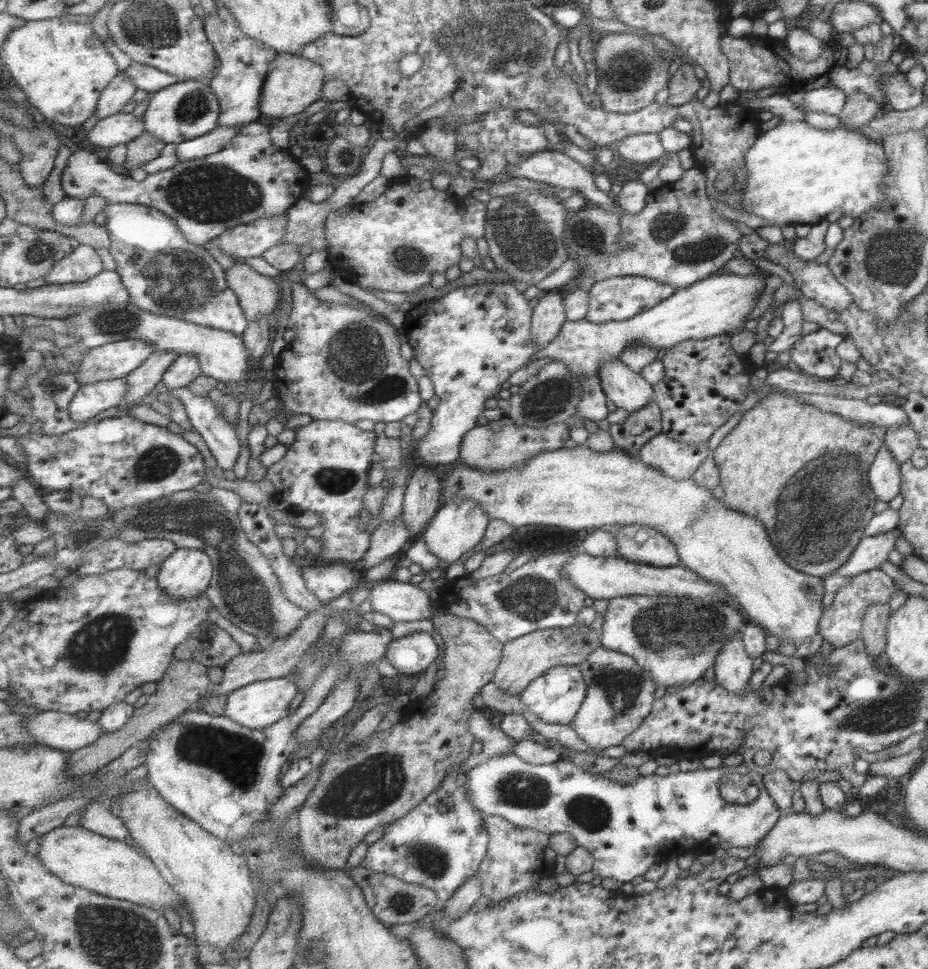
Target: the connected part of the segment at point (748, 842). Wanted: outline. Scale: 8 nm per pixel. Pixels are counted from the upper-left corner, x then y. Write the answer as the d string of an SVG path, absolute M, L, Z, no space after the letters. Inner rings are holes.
M516 752L496 756L469 772L468 796L476 802L476 808L485 818L502 816L517 826L540 830L551 836L565 833L576 836L579 846L588 848L595 858L593 873L601 879L612 878L623 883L646 874L650 866L673 855L695 850L727 850L732 846L755 847L781 818L776 802L766 790L763 775L743 764L709 769L702 767L678 774L656 772L628 782L614 782L603 774L590 773L586 765L581 765L580 760L574 764L564 758L558 762L536 765L526 762ZM729 771L750 775L759 788L756 800L748 804L732 804L722 798L719 782L721 776Z

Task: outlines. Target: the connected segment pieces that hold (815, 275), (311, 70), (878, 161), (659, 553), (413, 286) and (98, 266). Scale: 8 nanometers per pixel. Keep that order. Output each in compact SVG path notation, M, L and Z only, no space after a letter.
M786 239L772 244L767 249L766 258L785 267L794 277L801 294L816 300L827 309L844 310L855 302L848 290L836 281L826 264L816 264L814 260L798 257Z
M279 53L271 66L267 85L264 87L263 114L287 119L305 113L320 99L325 98L327 82L326 68L320 62L304 58L299 54Z
M783 93L749 102L738 98L735 102L756 112L760 108L782 116L780 124L760 133L746 153L745 166L750 177L742 194L743 212L763 218L768 223L766 227L782 227L783 224L818 224L837 209L842 210L844 217L856 221L875 206L885 204L886 194L878 190L888 173L883 144L842 124L832 130L810 126L806 115Z
M624 525L613 532L619 542L618 555L633 563L667 567L680 562L676 544L652 527Z
M394 180L389 183L384 194L372 202L366 204L366 210L354 210L347 216L340 216L340 212L331 212L327 221L328 251L332 261L341 267L350 270L358 284L364 290L372 289L399 293L412 293L432 282L432 278L438 273L446 274L452 266L458 266L464 260L463 243L468 236L480 239L486 238L488 223L488 206L480 200L476 200L476 208L480 208L474 214L462 211L462 200L452 196L448 190L438 190L429 180Z
M83 244L73 254L54 264L46 272L44 280L51 284L87 282L105 271L104 260L98 250Z

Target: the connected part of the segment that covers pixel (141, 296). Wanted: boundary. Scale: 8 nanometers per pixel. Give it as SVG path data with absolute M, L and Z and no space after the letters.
M109 203L105 209L107 224L113 244L111 254L117 261L117 272L130 290L130 304L148 311L176 318L188 319L200 325L227 330L244 337L251 325L247 311L239 295L230 287L226 270L222 264L204 248L192 243L180 229L176 219L156 208L125 203Z

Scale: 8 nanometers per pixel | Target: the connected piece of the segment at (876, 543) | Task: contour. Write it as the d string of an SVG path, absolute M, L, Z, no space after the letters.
M894 528L876 536L864 536L854 547L849 560L835 574L855 577L874 569L879 570L880 565L888 560L890 551L896 548L899 535L904 536L904 532L900 528Z

